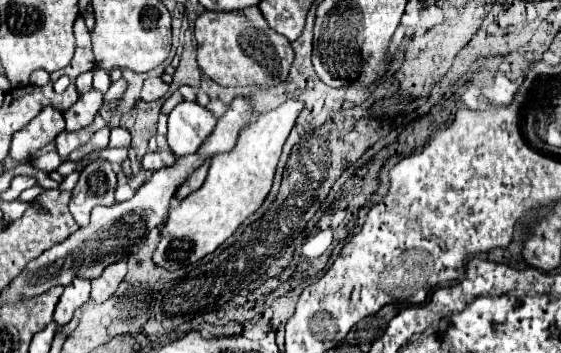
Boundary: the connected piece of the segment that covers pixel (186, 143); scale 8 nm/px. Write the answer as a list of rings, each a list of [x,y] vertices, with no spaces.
[[[179,102],[169,114],[167,144],[175,156],[193,154],[215,128],[217,118],[199,102]]]

